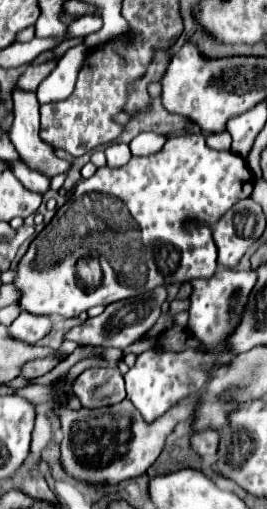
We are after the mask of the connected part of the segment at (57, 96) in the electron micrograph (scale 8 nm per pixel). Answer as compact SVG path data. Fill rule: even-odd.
M77 45L59 59L57 67L51 71L51 75L47 79L43 79L43 83L37 89L39 103L53 103L53 101L67 99L67 95L71 95L77 73L83 65L85 51L87 51L85 45Z

